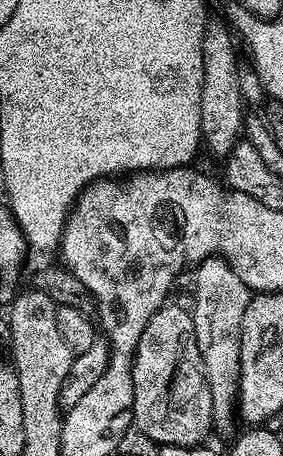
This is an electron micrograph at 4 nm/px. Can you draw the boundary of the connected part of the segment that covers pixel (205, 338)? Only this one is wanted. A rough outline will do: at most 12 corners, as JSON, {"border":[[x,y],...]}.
{"border":[[219,256],[195,265],[194,338],[212,426],[237,423],[253,291]]}

